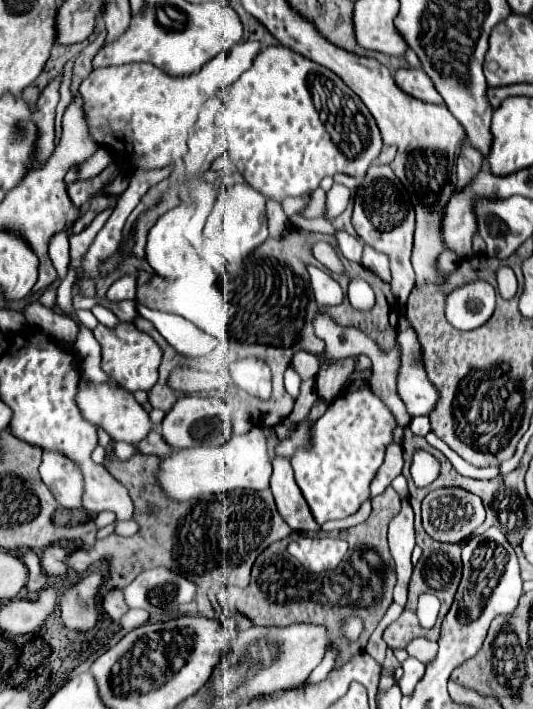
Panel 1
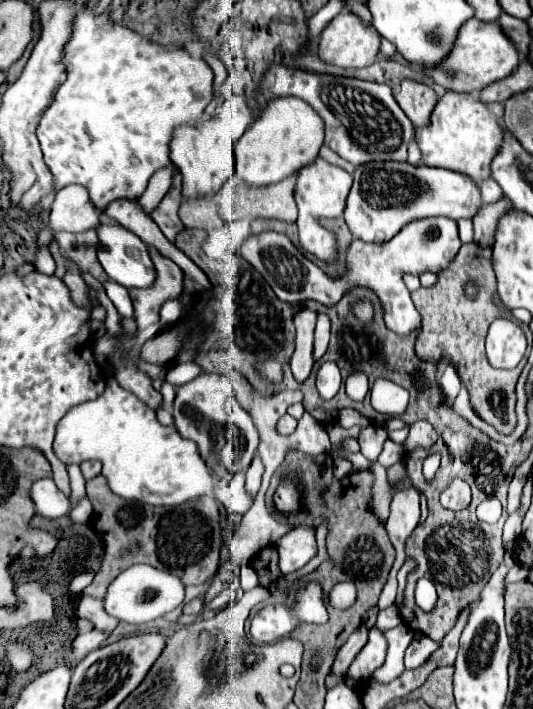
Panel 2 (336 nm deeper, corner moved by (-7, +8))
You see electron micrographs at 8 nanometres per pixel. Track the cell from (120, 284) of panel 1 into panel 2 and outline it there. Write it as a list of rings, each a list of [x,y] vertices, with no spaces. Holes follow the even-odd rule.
[[[111,222],[111,224],[101,224],[97,228],[97,236],[99,236],[97,260],[99,260],[99,264],[103,266],[103,270],[107,272],[107,276],[111,280],[115,280],[117,284],[121,284],[125,288],[147,288],[147,286],[153,284],[155,266],[151,264],[145,242],[137,234],[123,228],[121,224]]]

